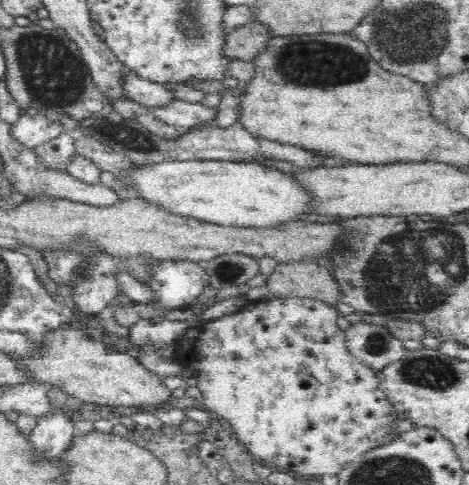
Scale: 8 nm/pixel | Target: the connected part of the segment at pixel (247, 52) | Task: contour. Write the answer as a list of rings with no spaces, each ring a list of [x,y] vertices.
[[[250,22],[228,31],[226,55],[232,60],[254,63],[275,38],[270,27],[261,22]]]

